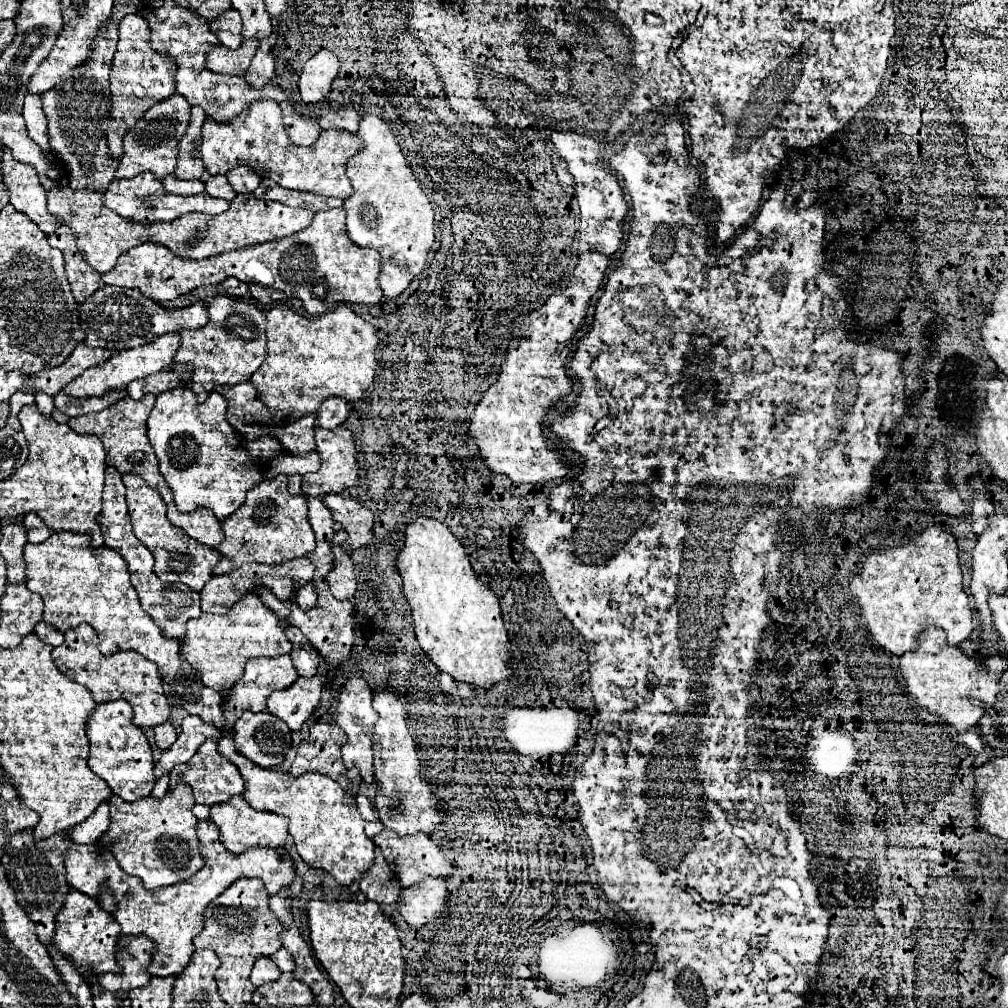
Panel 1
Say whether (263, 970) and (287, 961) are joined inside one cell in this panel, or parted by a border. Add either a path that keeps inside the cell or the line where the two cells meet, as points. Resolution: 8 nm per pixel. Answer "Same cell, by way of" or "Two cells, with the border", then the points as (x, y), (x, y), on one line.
Two cells, with the border (269, 957), (269, 960), (272, 960), (273, 964), (277, 965), (277, 968), (279, 968), (279, 970), (282, 973)

